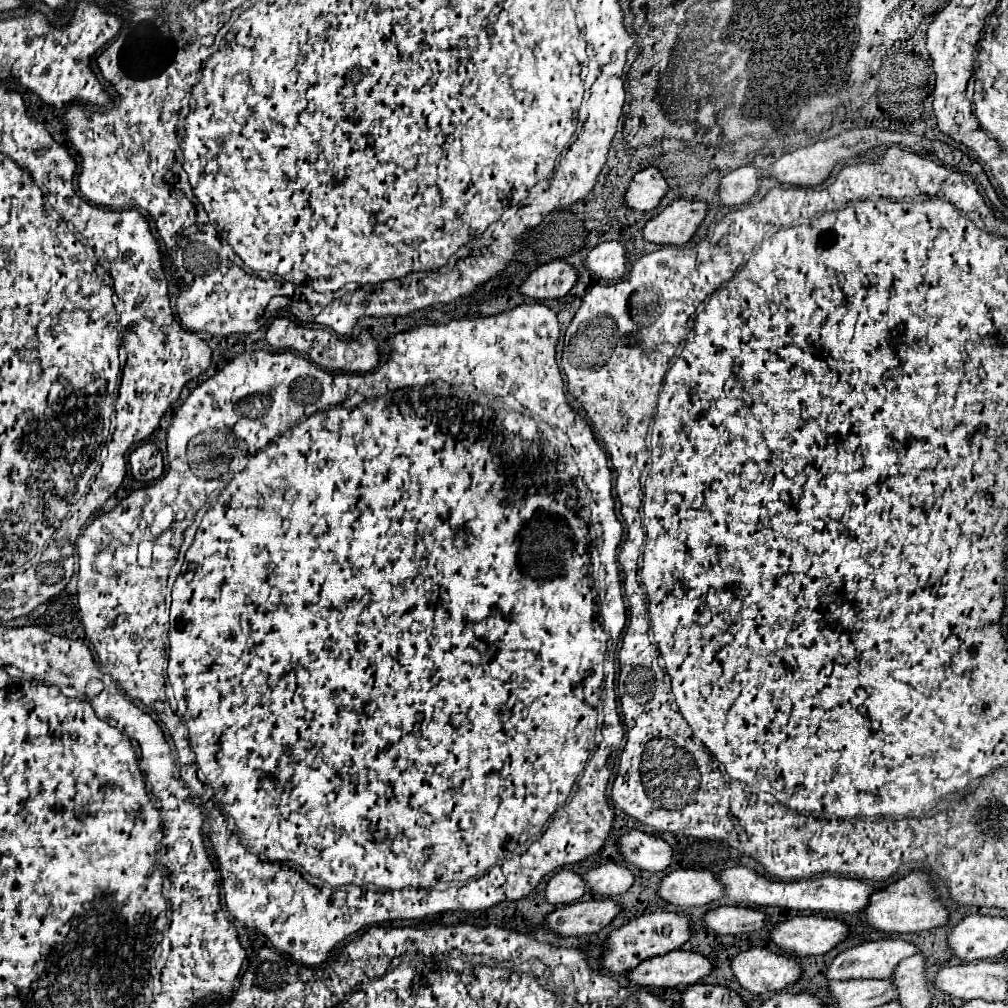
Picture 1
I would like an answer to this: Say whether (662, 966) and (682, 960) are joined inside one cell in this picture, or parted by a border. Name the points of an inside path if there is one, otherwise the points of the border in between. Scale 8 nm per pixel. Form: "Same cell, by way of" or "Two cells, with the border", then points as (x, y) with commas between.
Same cell, by way of (672, 963)

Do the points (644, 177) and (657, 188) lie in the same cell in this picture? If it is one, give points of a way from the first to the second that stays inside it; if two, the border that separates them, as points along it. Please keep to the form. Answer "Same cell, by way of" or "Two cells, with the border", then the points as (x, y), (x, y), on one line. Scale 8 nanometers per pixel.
Same cell, by way of (649, 185)

